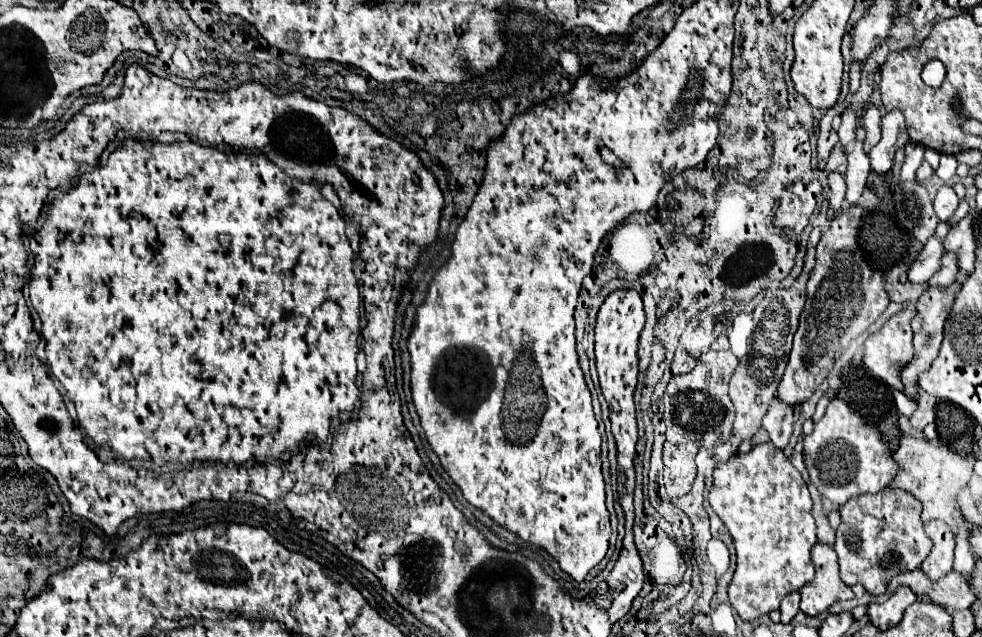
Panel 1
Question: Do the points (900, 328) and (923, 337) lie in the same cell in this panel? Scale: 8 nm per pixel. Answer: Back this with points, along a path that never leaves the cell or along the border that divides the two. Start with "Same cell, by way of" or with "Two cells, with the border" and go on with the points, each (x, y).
Two cells, with the border (903, 384), (901, 381), (902, 368), (912, 361), (914, 355), (913, 330), (911, 327), (913, 319), (917, 316), (914, 304)

